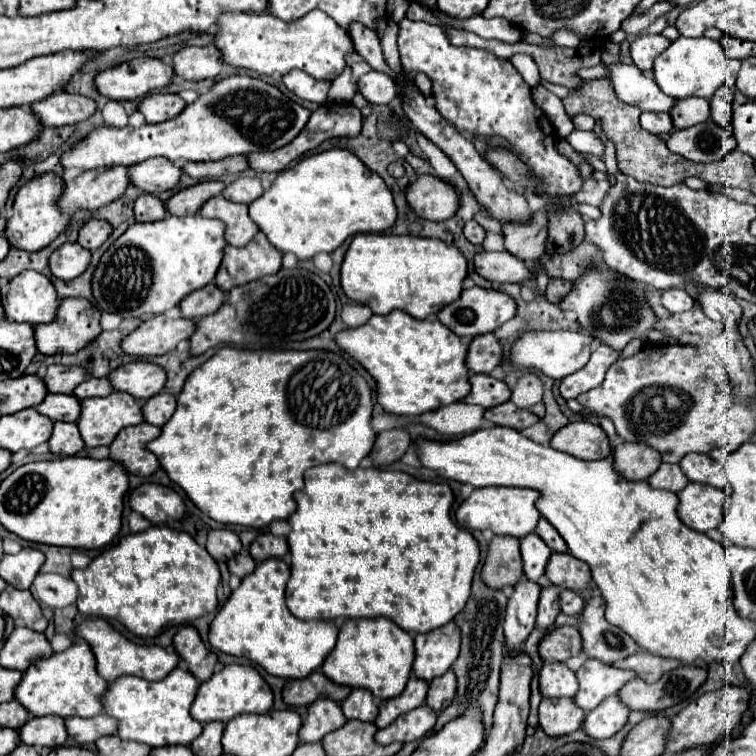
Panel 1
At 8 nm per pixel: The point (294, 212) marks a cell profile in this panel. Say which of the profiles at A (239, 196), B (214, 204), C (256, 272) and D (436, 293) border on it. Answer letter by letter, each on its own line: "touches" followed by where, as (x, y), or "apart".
A: touches (256, 198)
B: touches (252, 220)
C: touches (270, 242)
D: touches (370, 232)

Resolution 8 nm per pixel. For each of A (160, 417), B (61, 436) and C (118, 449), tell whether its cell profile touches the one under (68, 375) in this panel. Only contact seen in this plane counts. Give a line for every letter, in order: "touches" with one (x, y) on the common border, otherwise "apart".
A: apart
B: apart
C: apart

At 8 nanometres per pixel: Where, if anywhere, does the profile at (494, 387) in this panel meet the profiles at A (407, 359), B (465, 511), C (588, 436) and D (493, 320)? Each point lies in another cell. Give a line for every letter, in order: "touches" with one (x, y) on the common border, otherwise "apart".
A: touches (469, 389)
B: apart
C: apart
D: apart

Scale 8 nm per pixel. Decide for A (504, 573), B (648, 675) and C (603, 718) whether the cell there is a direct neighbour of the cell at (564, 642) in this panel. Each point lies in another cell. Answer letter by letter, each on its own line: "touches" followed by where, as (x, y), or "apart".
A: apart
B: apart
C: apart

